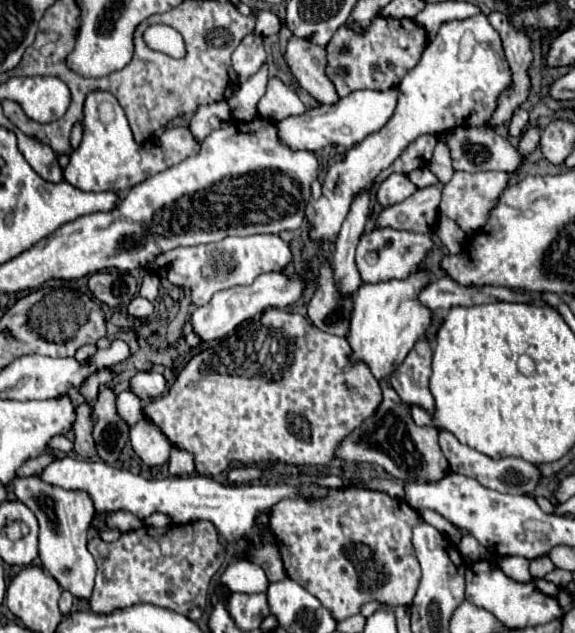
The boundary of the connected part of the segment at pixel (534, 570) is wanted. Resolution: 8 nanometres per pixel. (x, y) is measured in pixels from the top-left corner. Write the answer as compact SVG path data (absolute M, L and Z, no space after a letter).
M539 557L539 561L531 561L531 577L545 577L555 569L549 557Z

